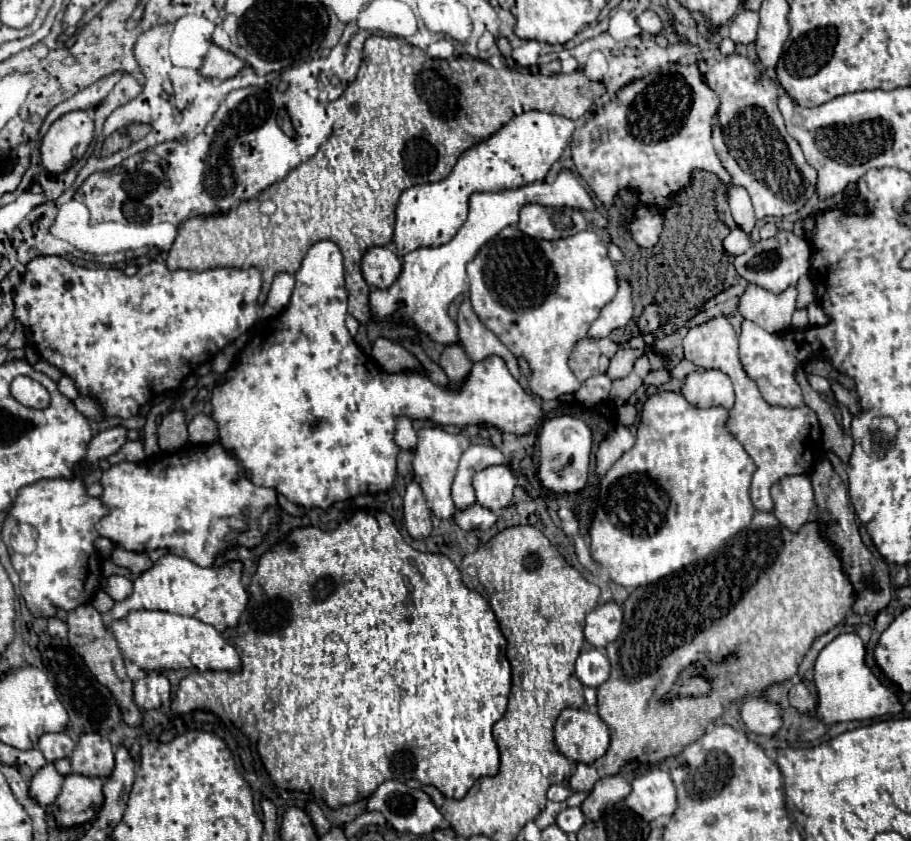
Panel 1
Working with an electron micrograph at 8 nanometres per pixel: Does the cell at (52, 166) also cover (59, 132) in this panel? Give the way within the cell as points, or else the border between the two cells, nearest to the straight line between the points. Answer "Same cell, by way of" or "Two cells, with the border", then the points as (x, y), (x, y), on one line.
Same cell, by way of (61, 149)

